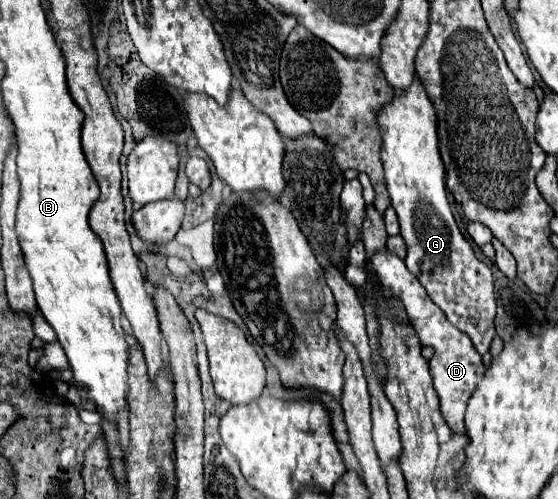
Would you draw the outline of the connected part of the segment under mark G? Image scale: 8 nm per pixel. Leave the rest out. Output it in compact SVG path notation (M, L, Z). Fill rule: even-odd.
M415 75L413 83L391 103L377 111L377 125L381 131L381 161L385 169L385 183L391 203L397 211L401 237L407 243L407 269L421 281L431 301L445 313L449 323L467 333L475 349L483 355L489 351L495 335L495 297L493 273L477 259L471 243L459 231L445 189L445 167L437 147L437 119L433 103L421 79Z

